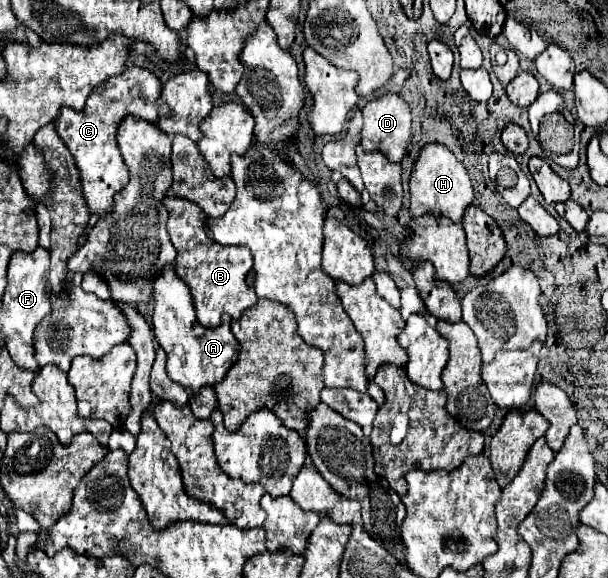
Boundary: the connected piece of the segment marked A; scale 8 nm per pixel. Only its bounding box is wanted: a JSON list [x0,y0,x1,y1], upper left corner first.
[152,263,238,393]

